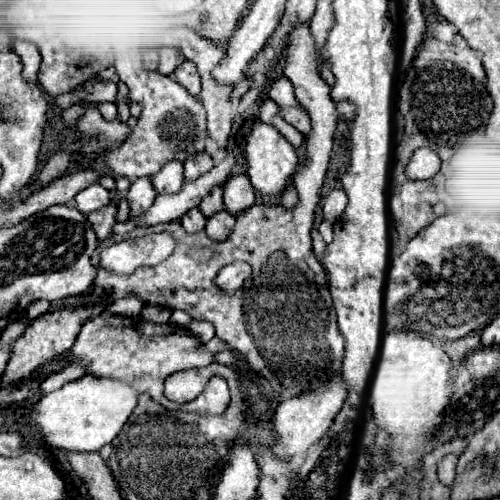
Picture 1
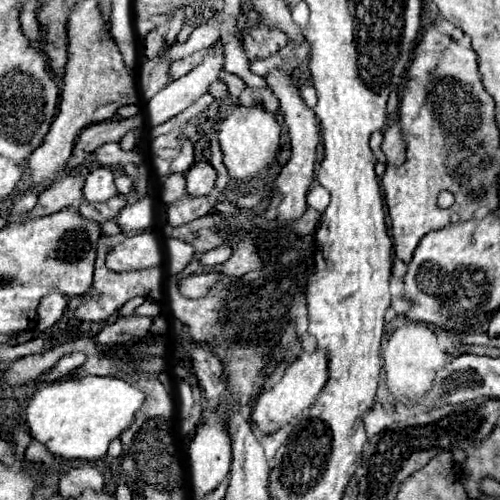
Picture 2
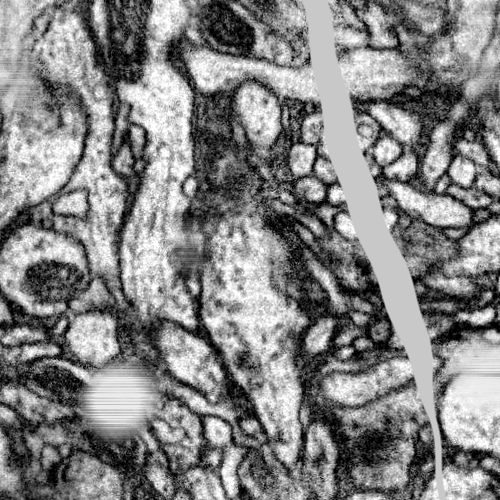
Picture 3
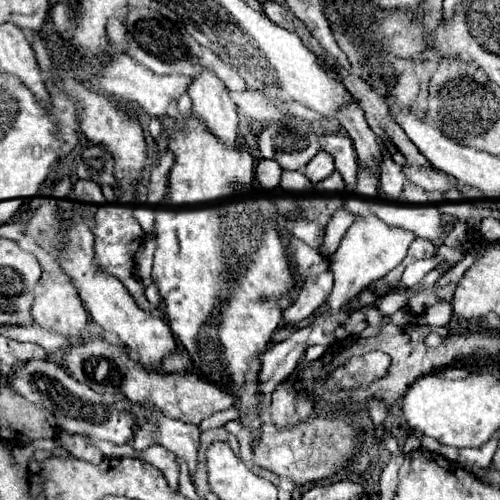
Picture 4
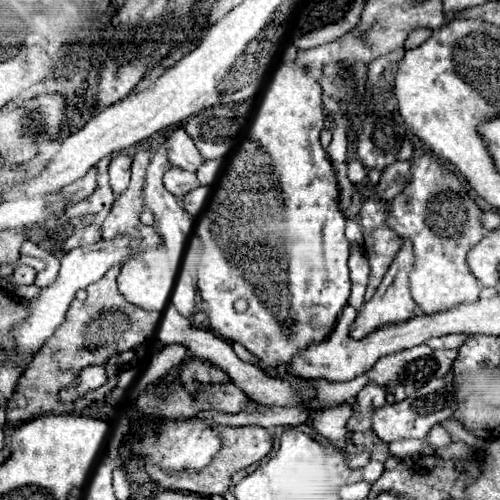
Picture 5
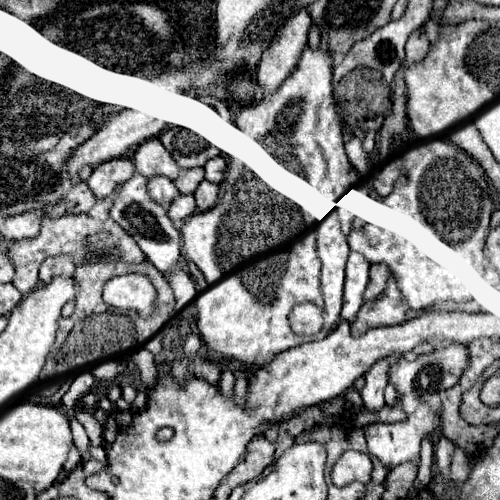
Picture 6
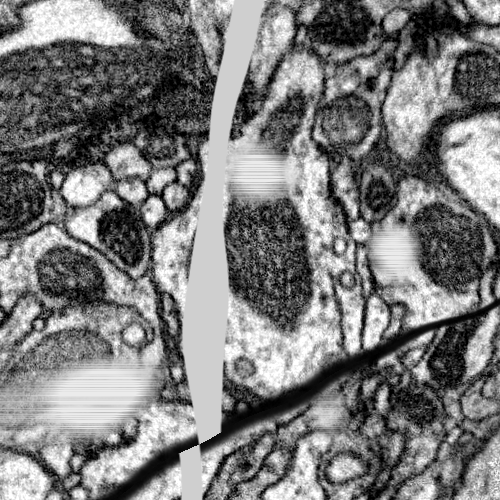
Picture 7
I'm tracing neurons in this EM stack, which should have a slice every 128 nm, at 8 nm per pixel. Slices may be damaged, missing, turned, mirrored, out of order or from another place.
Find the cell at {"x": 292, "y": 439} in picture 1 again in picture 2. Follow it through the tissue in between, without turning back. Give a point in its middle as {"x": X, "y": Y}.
{"x": 303, "y": 381}

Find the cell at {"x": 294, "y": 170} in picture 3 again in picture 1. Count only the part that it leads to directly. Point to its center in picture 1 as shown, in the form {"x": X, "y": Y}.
{"x": 239, "y": 194}

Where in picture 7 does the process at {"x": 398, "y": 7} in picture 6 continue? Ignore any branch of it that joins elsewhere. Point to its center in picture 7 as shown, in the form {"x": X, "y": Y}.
{"x": 396, "y": 21}

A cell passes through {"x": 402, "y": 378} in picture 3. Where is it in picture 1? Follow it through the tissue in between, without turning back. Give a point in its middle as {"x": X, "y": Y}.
{"x": 134, "y": 351}

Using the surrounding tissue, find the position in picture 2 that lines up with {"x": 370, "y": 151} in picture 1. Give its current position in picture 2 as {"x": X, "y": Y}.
{"x": 350, "y": 150}

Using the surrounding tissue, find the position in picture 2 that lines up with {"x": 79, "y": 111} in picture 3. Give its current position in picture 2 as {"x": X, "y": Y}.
{"x": 427, "y": 114}

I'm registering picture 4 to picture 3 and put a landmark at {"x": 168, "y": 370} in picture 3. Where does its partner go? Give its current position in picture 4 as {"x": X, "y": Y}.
{"x": 137, "y": 366}

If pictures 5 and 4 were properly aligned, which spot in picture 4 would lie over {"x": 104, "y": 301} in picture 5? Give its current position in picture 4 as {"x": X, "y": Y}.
{"x": 417, "y": 263}

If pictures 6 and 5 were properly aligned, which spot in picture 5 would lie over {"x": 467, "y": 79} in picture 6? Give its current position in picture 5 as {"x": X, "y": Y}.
{"x": 450, "y": 69}

